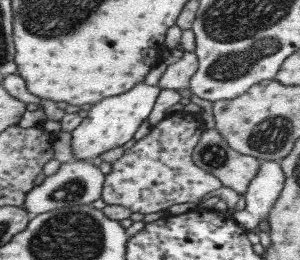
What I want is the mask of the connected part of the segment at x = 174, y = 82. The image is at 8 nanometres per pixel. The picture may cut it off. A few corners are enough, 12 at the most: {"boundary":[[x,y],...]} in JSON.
{"boundary":[[183,51],[158,80],[160,90],[188,88],[198,60]]}

